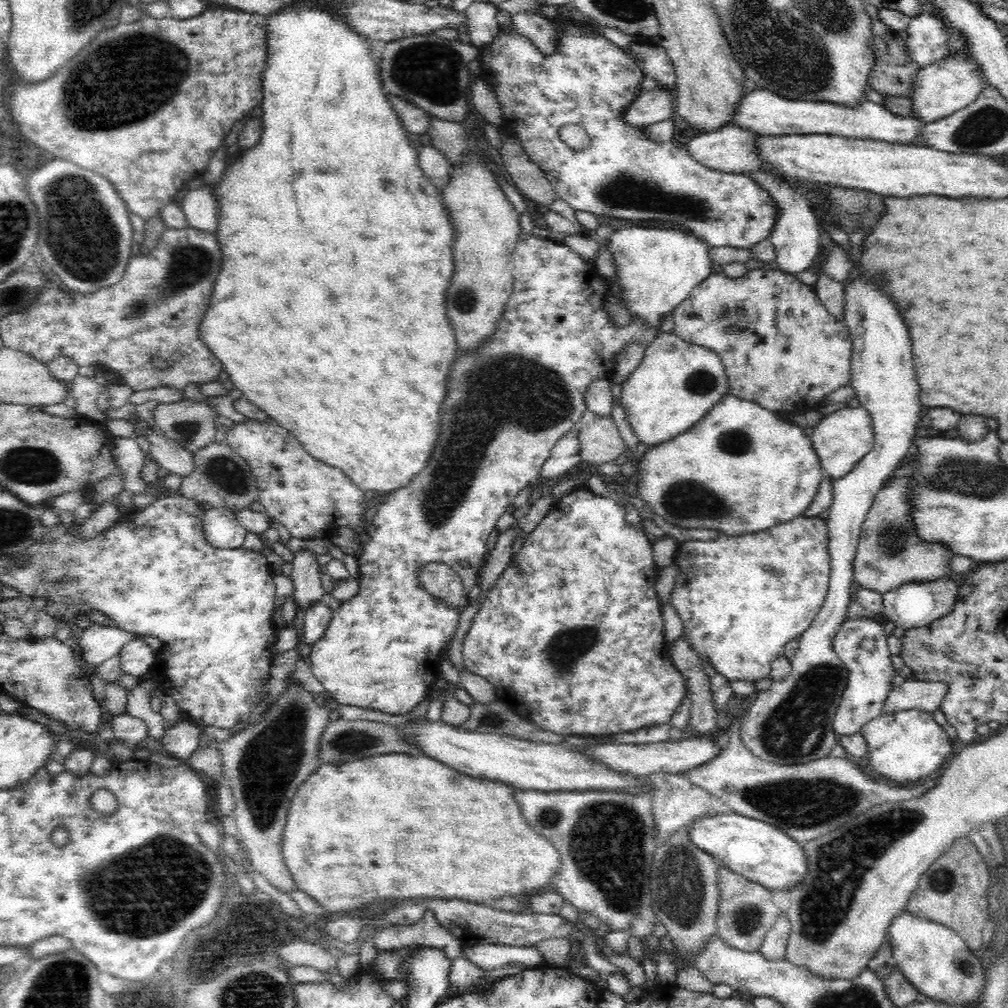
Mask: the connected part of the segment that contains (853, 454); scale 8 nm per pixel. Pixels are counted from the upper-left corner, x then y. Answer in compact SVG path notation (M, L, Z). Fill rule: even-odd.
M846 406L824 417L813 427L812 446L820 459L823 474L839 479L848 474L860 459L872 450L875 441L872 419L869 412L862 406L856 408Z

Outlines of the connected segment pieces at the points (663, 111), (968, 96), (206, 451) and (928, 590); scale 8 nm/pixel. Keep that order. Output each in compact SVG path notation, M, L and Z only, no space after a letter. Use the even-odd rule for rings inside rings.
M664 87L641 91L640 96L626 108L624 121L632 126L644 127L672 118L677 108L676 94Z
M946 55L942 60L933 62L919 70L914 76L914 86L909 99L912 101L913 114L920 122L936 122L940 118L954 114L979 97L980 91L986 88L986 80L982 75L980 65L969 58Z
M222 439L197 450L193 454L193 459L194 470L191 475L183 478L182 486L178 490L183 496L192 498L201 505L228 509L232 513L235 513L235 509L238 513L242 512L242 509L250 509L251 503L260 502L260 491L251 466Z
M952 579L913 582L894 589L894 614L897 625L913 630L930 625L934 620L950 614L956 604L958 582Z

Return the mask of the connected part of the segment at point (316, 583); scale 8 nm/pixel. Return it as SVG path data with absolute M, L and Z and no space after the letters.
M307 549L296 552L292 563L291 579L294 585L293 599L302 612L312 604L326 600L324 588L320 581L319 564L316 554Z

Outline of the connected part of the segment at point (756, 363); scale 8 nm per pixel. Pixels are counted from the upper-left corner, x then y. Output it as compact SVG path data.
M753 269L746 271L746 274L740 278L730 278L724 273L712 273L708 278L704 279L704 282L700 282L700 284L692 290L692 293L688 295L688 298L685 298L684 302L681 302L672 310L671 314L674 319L672 332L692 344L705 346L713 350L720 357L728 377L729 394L756 403L765 409L772 411L783 410L786 412L797 410L799 413L812 408L816 409L820 403L825 401L828 394L838 388L842 388L842 386L850 385L853 350L850 331L845 325L845 321L840 321L840 319L834 317L826 306L822 305L822 301L818 298L814 288L800 282L800 279L798 279L796 275L786 274L780 269Z

